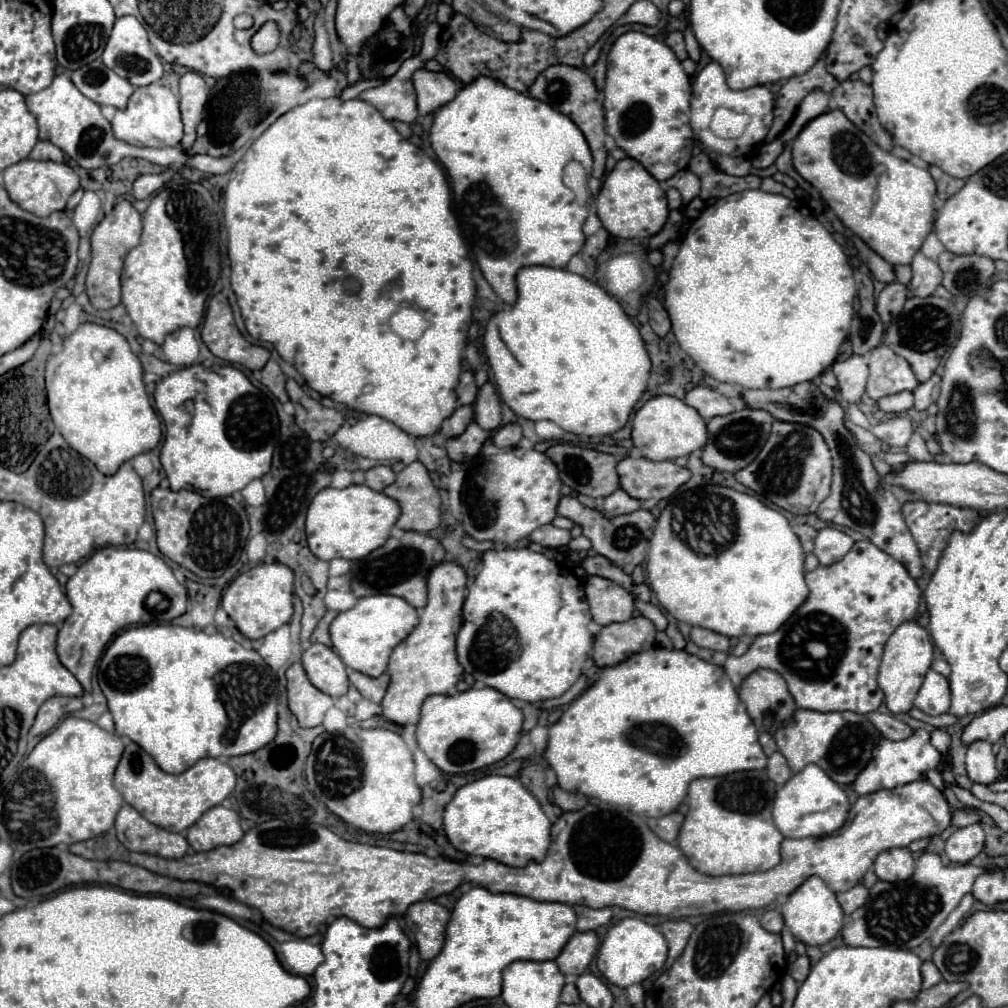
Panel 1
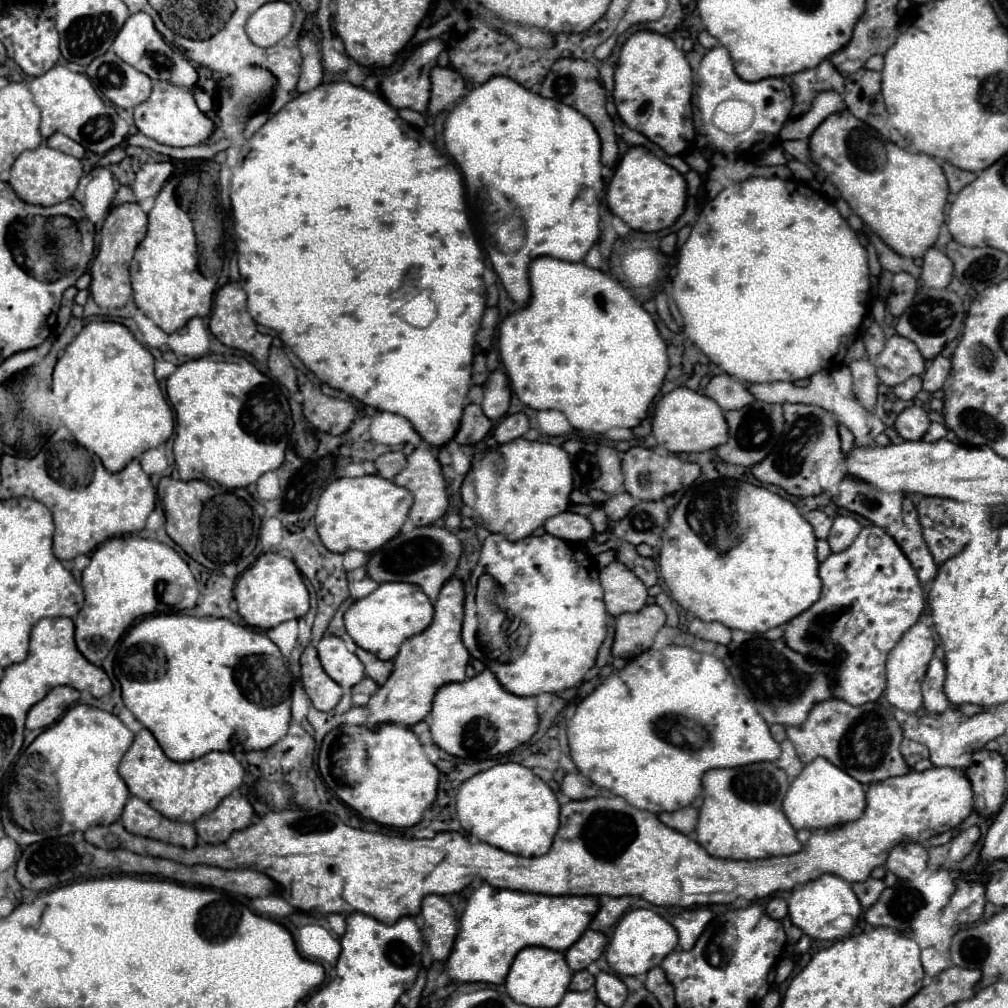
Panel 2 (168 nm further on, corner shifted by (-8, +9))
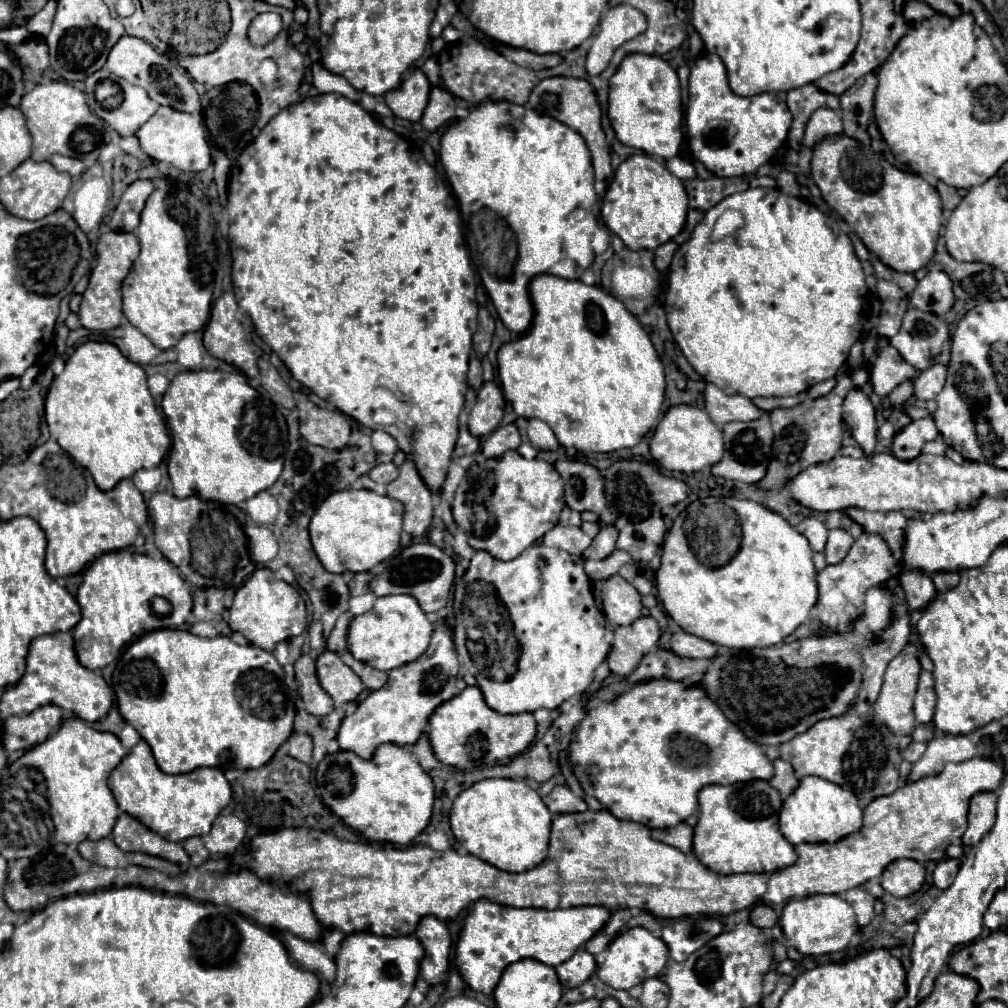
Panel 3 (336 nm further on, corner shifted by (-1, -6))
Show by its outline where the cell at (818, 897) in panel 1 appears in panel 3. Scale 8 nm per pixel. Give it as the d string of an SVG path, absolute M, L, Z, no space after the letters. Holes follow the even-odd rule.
M809 896L809 898L793 898L781 914L781 928L785 932L785 946L795 948L803 956L818 958L844 951L855 934L855 912L853 906L839 896Z

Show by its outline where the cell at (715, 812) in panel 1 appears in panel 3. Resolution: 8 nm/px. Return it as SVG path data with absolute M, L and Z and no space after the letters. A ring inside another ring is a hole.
M765 780L735 786L707 786L699 794L699 824L695 828L693 852L717 874L775 872L797 860L795 848L779 832L781 794Z

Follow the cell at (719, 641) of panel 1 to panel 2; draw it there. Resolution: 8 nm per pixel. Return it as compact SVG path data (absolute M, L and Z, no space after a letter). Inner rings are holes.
M692 619L688 631L704 641L714 641L720 645L728 645L732 641L732 631L722 623L706 623L702 619Z

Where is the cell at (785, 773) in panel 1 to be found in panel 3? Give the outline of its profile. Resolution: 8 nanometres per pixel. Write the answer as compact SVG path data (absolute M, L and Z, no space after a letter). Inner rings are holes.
M777 758L773 762L773 768L775 768L775 776L773 776L773 780L769 780L769 784L773 784L773 788L777 788L777 792L783 798L787 798L799 786L799 780L795 778L795 770L789 762L785 762L781 758Z

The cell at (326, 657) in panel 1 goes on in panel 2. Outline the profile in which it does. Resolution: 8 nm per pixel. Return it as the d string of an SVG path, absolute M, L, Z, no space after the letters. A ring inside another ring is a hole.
M324 635L316 645L320 663L330 679L334 679L340 687L350 689L364 677L364 665L360 659L350 653L344 641L336 635Z

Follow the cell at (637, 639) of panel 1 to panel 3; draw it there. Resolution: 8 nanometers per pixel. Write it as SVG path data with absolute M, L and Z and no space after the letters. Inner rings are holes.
M643 616L629 626L617 626L613 634L615 640L607 664L613 674L625 678L637 668L645 654L655 650L661 628L651 616Z

